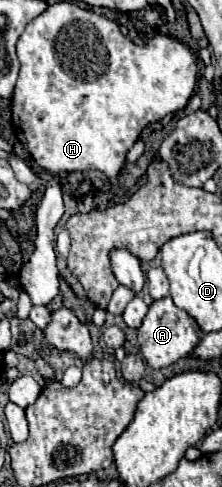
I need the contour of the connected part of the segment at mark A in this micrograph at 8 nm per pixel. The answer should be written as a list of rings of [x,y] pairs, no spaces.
[[[170,296],[162,298],[162,300],[154,300],[150,304],[150,310],[148,310],[142,326],[138,328],[140,352],[146,358],[148,366],[152,366],[154,370],[166,368],[166,366],[178,362],[180,358],[188,356],[198,346],[198,342],[200,342],[200,338],[198,338],[194,320],[184,310],[176,308]]]

